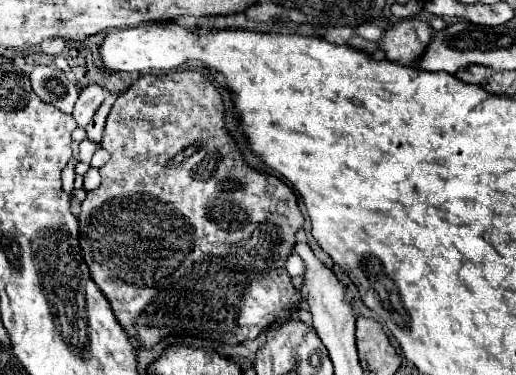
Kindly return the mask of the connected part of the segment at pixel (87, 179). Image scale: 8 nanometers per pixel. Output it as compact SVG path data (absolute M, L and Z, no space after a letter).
M89 168L89 170L87 170L87 174L83 177L83 187L85 190L93 190L93 188L97 188L97 186L99 186L99 182L101 182L101 176L99 176L99 170L97 168Z

